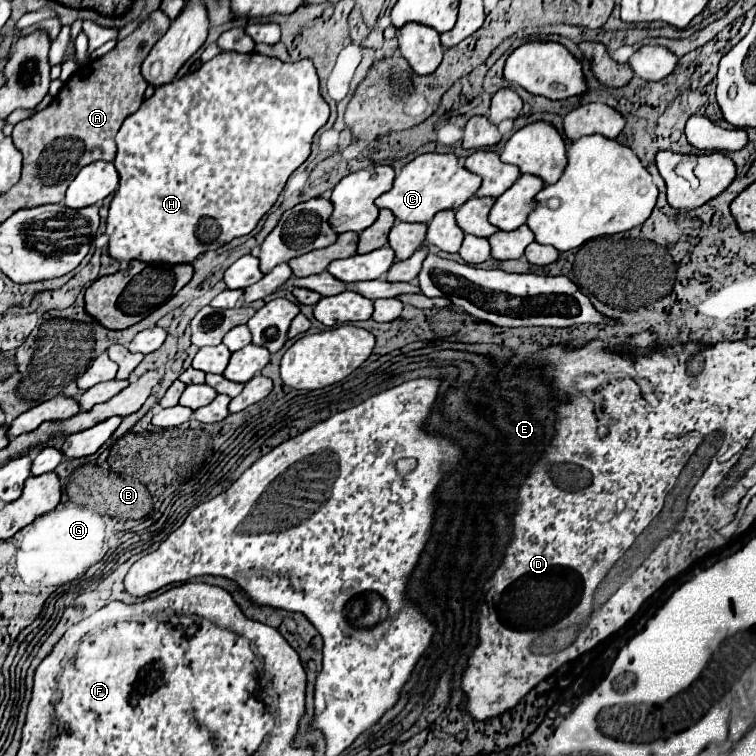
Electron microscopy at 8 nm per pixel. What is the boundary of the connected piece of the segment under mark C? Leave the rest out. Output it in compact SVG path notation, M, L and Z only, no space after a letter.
M423 153L403 167L403 171L395 177L393 187L377 199L377 207L391 209L401 221L429 223L429 219L433 219L433 215L441 209L459 209L477 193L479 185L481 179L477 179L471 171L465 171L455 153Z

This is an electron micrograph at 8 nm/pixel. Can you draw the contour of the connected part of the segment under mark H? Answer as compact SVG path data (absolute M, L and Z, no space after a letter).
M221 51L221 55L213 57L209 63L203 63L197 71L183 75L181 79L175 79L167 85L161 85L155 89L151 97L147 97L141 107L135 111L135 115L129 115L119 133L117 133L117 157L115 157L115 169L119 173L119 187L109 207L107 217L107 235L109 235L109 255L119 261L131 261L139 259L145 263L191 263L197 255L217 249L225 243L229 243L235 237L247 235L255 229L259 219L273 207L277 197L281 195L289 175L309 157L311 153L311 141L319 127L323 127L329 119L329 103L321 95L319 75L315 71L315 65L309 57L299 61L281 61L277 57L267 57L261 53L237 53L237 51Z

